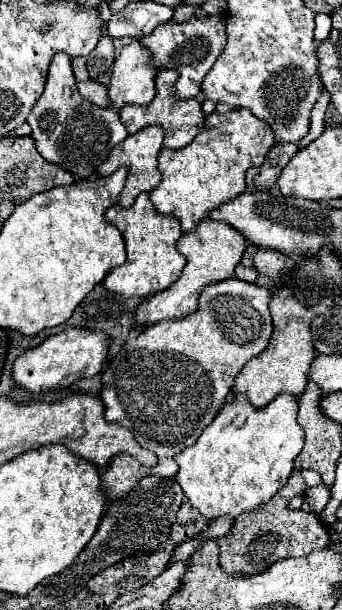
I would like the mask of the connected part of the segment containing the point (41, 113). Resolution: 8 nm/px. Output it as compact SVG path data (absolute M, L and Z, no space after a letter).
M65 53L55 55L51 61L45 91L33 105L27 123L33 129L31 137L41 157L49 163L59 165L71 175L77 175L79 179L89 179L93 173L97 173L97 167L109 157L109 151L129 135L113 109L101 109L89 103L77 91L71 59Z

